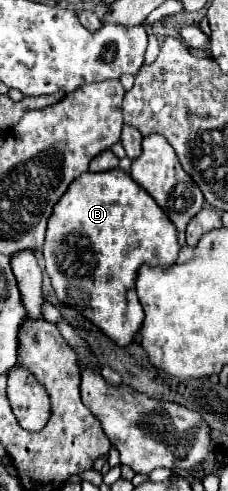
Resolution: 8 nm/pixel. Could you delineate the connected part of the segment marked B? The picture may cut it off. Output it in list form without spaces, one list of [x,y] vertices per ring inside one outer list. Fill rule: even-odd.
[[[119,168],[97,174],[87,172],[75,178],[63,198],[55,204],[43,244],[45,270],[51,276],[59,302],[81,312],[119,346],[127,346],[143,322],[143,308],[135,294],[137,270],[143,264],[169,266],[175,262],[177,252],[179,242],[173,222],[167,218],[167,214],[163,214],[163,210],[159,210],[157,202],[127,172]]]

